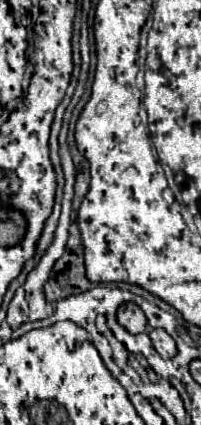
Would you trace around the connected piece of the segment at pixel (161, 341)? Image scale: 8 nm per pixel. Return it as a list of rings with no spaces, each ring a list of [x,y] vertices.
[[[151,328],[151,330],[149,330],[149,338],[151,338],[151,342],[153,342],[153,348],[155,348],[163,358],[175,356],[175,352],[177,352],[175,340],[173,340],[163,328]]]

